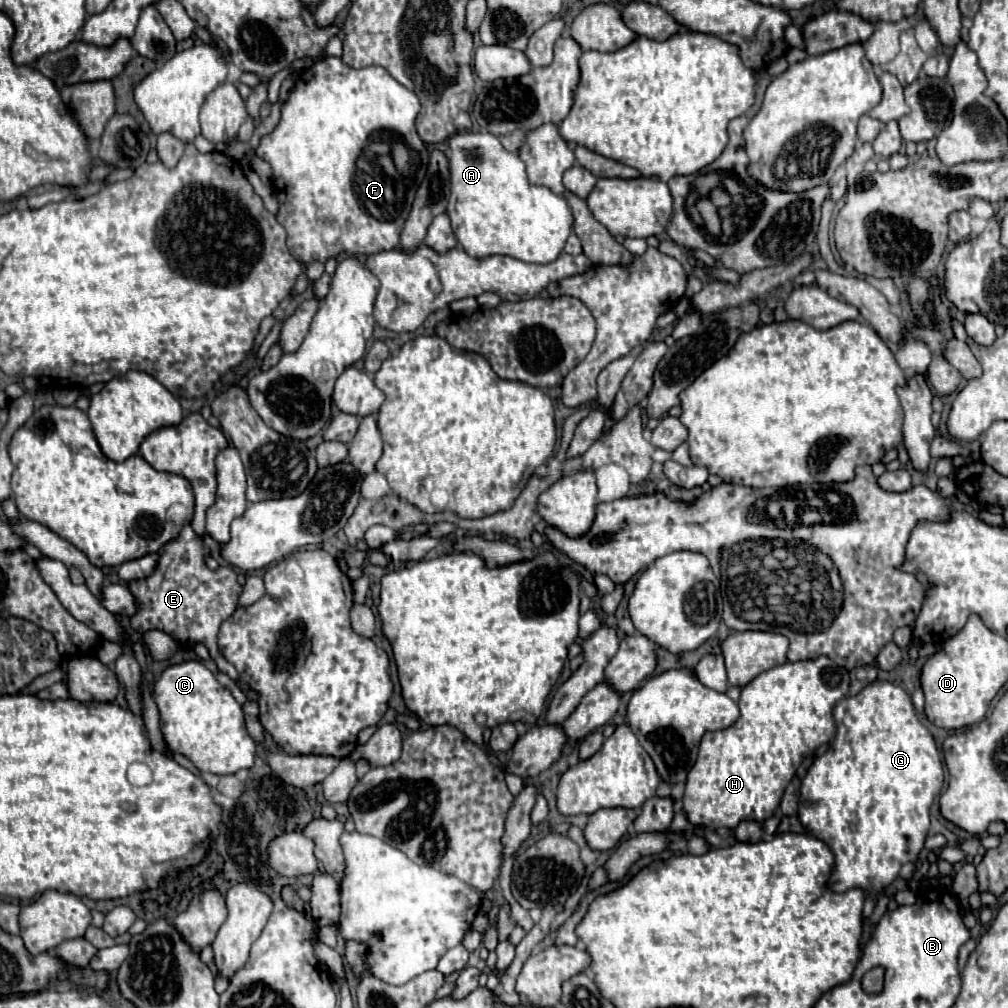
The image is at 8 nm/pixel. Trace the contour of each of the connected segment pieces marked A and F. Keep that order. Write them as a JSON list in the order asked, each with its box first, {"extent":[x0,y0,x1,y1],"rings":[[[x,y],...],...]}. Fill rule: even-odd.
[{"extent":[447,133,573,263],"rings":[[[457,133],[449,139],[449,169],[451,169],[451,199],[447,215],[461,247],[477,259],[491,255],[507,255],[525,263],[551,263],[563,251],[571,233],[573,215],[567,201],[547,187],[533,187],[525,175],[525,163],[519,155],[509,153],[491,133]]]},{"extent":[255,57,429,263],"rings":[[[331,57],[331,59],[323,59],[323,61],[315,63],[311,69],[303,71],[297,77],[297,83],[295,83],[289,99],[281,107],[281,121],[277,123],[277,127],[269,135],[265,135],[261,139],[259,147],[255,149],[255,155],[271,165],[271,171],[273,171],[273,177],[275,177],[275,193],[277,193],[277,201],[279,201],[277,219],[287,231],[287,247],[289,247],[291,255],[297,261],[311,263],[311,261],[319,259],[319,261],[325,263],[327,259],[337,257],[339,253],[373,255],[373,253],[391,251],[391,249],[399,247],[399,237],[401,237],[403,223],[405,223],[405,219],[411,211],[415,191],[417,191],[419,183],[423,181],[425,171],[427,171],[427,163],[429,163],[429,151],[427,151],[425,143],[419,139],[417,129],[415,129],[415,119],[417,119],[419,113],[421,113],[421,101],[415,95],[415,91],[411,91],[405,85],[401,85],[399,81],[395,81],[387,73],[385,67],[353,69],[353,67],[347,67],[339,57]]]}]

